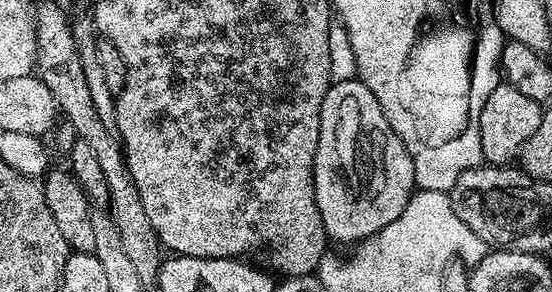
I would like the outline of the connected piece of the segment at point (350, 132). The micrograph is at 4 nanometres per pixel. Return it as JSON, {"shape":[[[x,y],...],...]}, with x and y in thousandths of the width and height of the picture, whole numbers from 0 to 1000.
{"shape":[[[647,271],[603,281],[587,325],[580,380],[580,490],[569,548],[572,709],[580,723],[580,750],[587,750],[592,815],[634,842],[665,825],[703,777],[710,750],[725,750],[725,723],[732,723],[752,647],[745,514],[737,486],[726,483],[717,449],[710,449],[688,353],[681,353],[681,325],[674,325],[674,312],[667,312],[667,298]]]}

